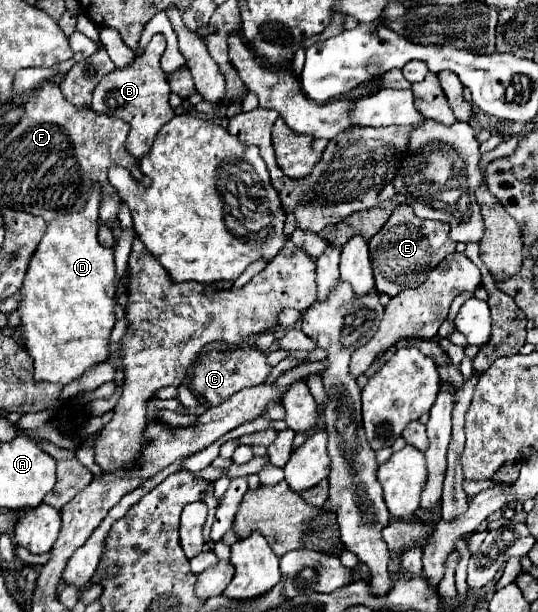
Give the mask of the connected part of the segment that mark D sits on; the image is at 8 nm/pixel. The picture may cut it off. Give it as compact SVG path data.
M94 186L86 198L86 206L80 212L54 218L38 244L38 250L32 254L26 278L18 290L20 306L20 330L28 354L34 360L34 380L58 382L66 386L68 382L80 378L90 366L104 362L108 358L108 336L116 322L114 318L114 251L102 246L96 238L98 232L98 204L100 190Z

